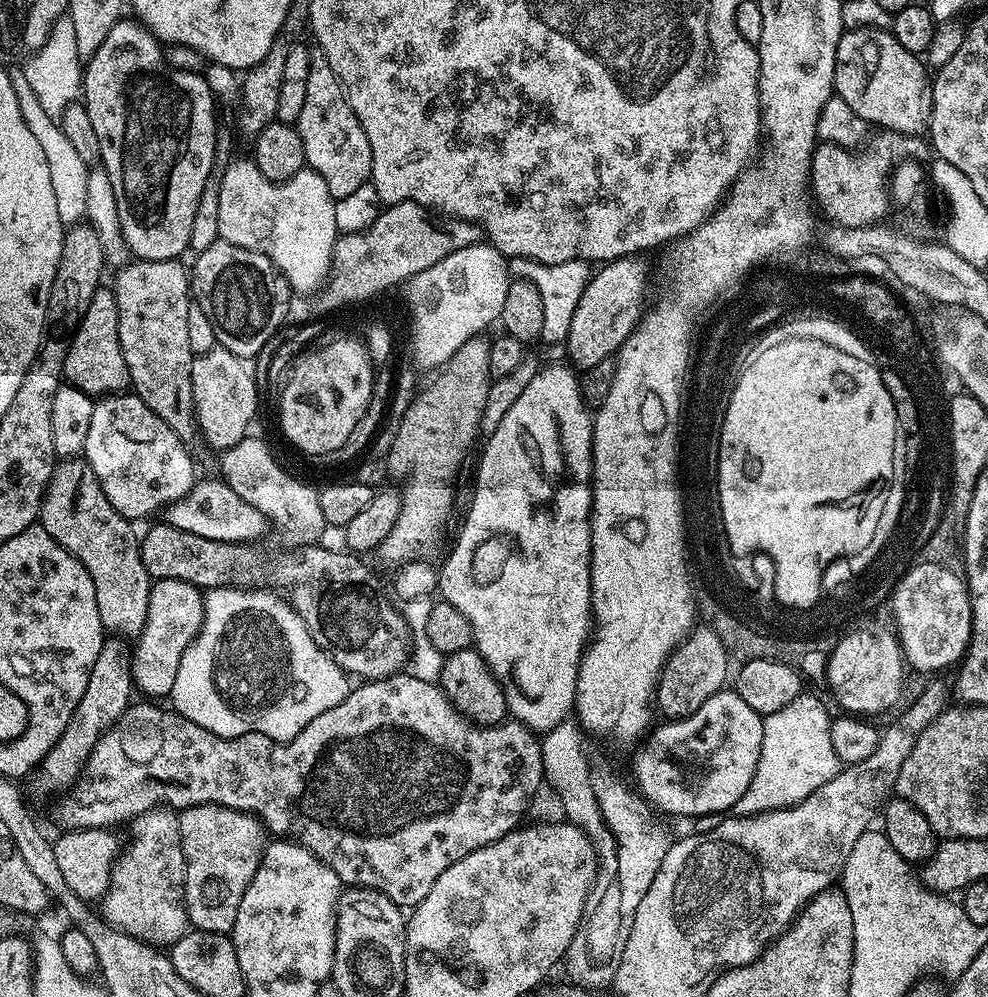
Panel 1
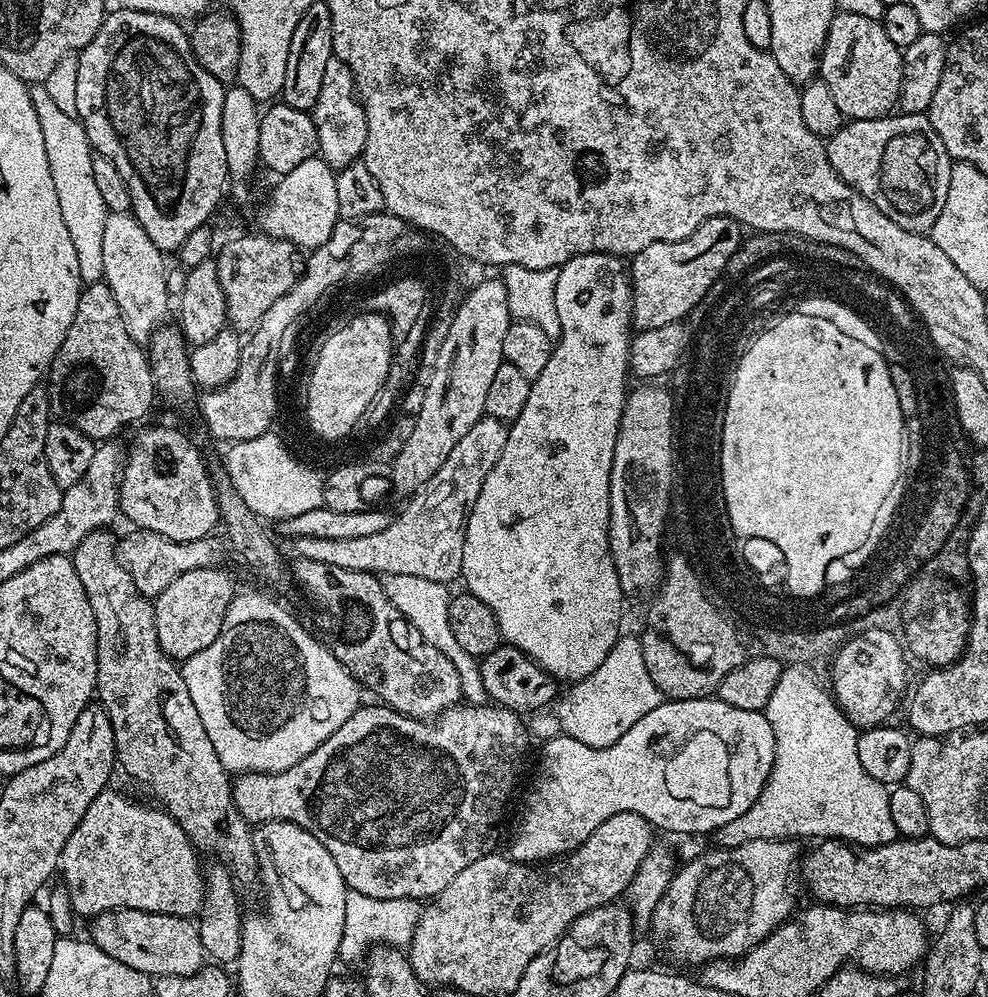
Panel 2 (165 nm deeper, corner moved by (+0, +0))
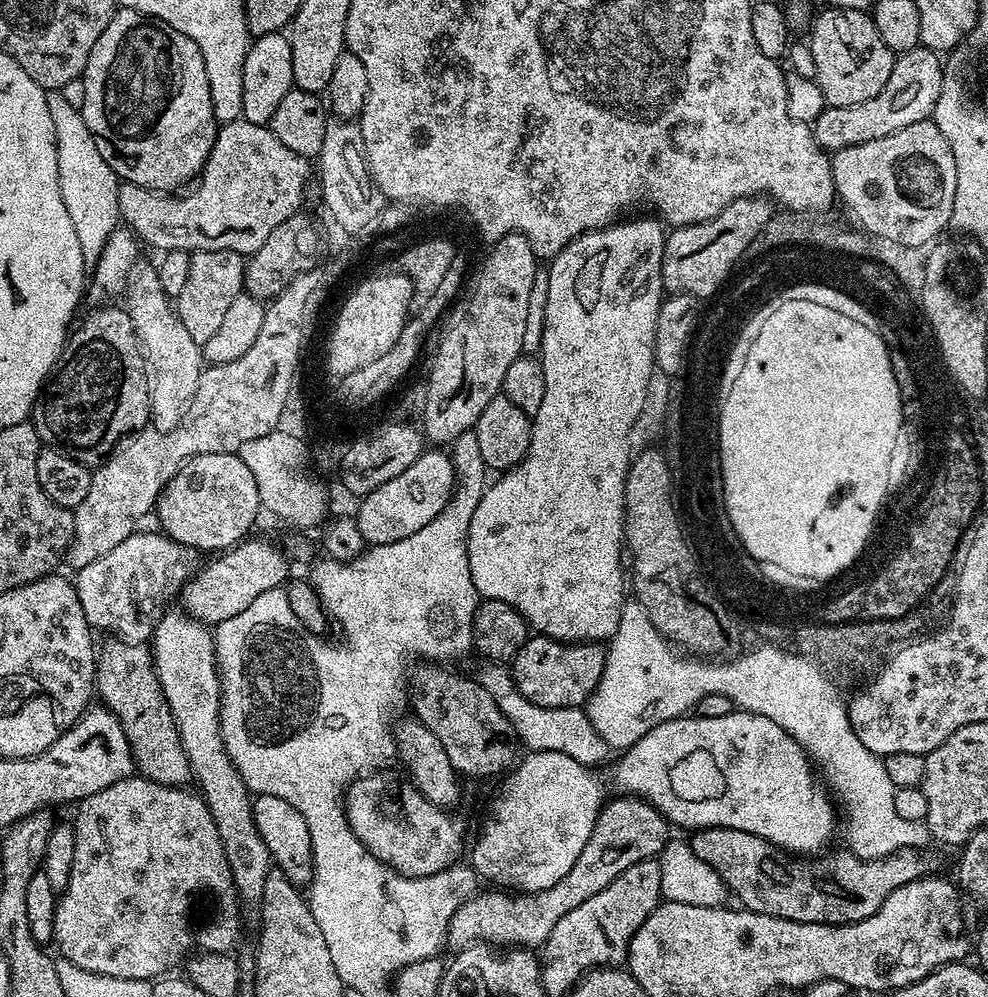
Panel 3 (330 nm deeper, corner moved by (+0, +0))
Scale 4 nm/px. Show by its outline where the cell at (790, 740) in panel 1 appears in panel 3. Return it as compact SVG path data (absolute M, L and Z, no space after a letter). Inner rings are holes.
M626 602L622 606L618 630L607 641L606 651L606 666L602 670L598 686L588 699L586 711L594 730L598 730L609 749L623 750L634 746L634 742L638 742L638 738L642 738L654 726L691 713L704 695L725 695L737 709L765 716L770 718L770 722L778 722L778 726L782 726L786 734L793 736L817 765L820 763L824 767L824 776L829 784L827 787L834 793L839 807L840 804L844 807L842 832L844 828L844 836L848 839L847 847L855 856L861 856L864 860L881 860L891 852L903 848L924 850L929 847L927 844L930 844L930 833L927 823L909 822L894 811L896 787L890 782L890 774L886 774L883 759L866 750L862 742L858 742L858 734L854 734L850 726L848 706L842 692L831 691L828 684L821 679L820 673L803 660L792 659L792 656L774 651L757 652L754 656L745 651L723 662L681 654L669 644L668 639L654 626L654 622L650 622L644 607L635 602Z

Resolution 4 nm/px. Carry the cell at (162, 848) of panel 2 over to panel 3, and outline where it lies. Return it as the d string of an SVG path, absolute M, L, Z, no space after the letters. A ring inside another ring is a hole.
M139 774L127 776L122 782L114 782L114 786L106 786L106 790L98 790L98 794L90 794L79 801L74 817L76 841L74 842L74 862L70 866L70 882L59 893L54 914L54 948L65 960L74 962L74 966L82 966L82 970L90 970L94 974L106 974L110 978L134 978L135 980L155 981L163 977L171 968L185 963L186 957L193 951L206 952L233 951L232 947L240 940L240 924L242 925L242 905L240 895L236 892L234 878L230 874L230 866L226 862L226 854L222 850L222 838L218 838L218 826L206 806L203 796L195 791L187 792L184 786L159 784L153 780L145 780Z

